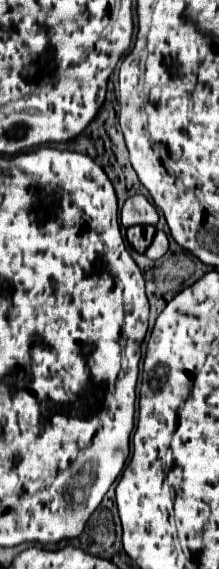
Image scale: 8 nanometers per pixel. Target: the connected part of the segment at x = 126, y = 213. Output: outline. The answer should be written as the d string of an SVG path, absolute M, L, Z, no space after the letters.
M134 195L134 197L126 199L126 203L120 211L120 221L124 227L156 225L158 223L158 211L144 195Z

